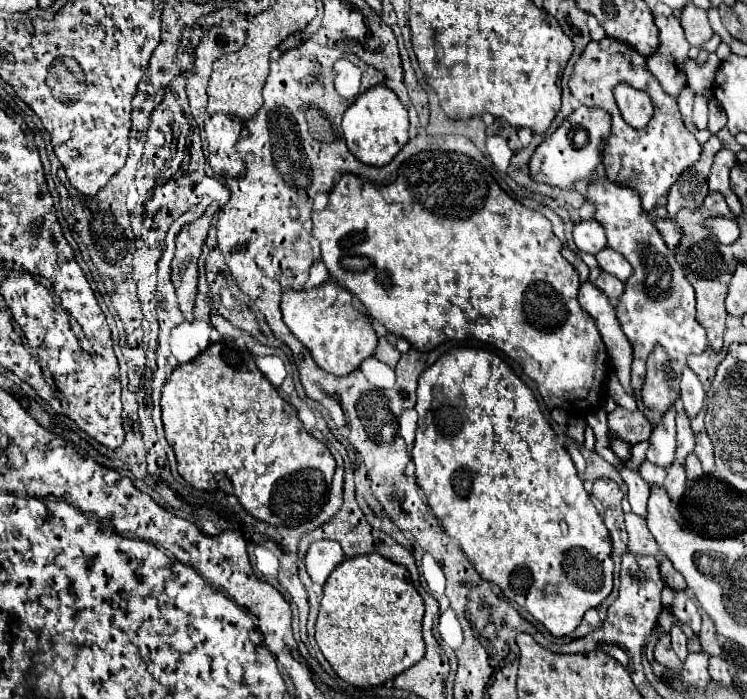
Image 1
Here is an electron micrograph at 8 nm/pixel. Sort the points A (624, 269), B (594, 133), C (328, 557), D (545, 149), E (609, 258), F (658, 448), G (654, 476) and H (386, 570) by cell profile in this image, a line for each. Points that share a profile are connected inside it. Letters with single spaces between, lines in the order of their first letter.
A E
B D
C
F
G
H

